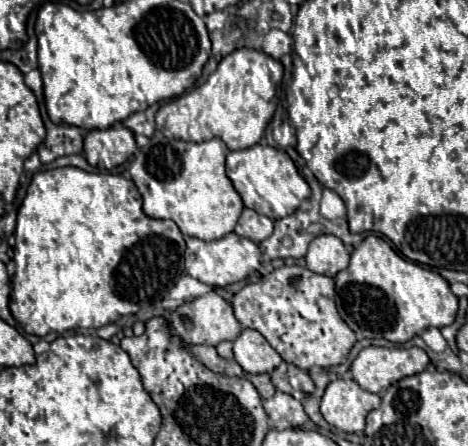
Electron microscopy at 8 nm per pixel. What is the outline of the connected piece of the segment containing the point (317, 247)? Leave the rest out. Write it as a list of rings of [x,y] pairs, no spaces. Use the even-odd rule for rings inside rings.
[[[321,235],[309,243],[309,253],[305,257],[307,269],[319,275],[335,277],[349,265],[349,251],[343,241],[335,235]]]

